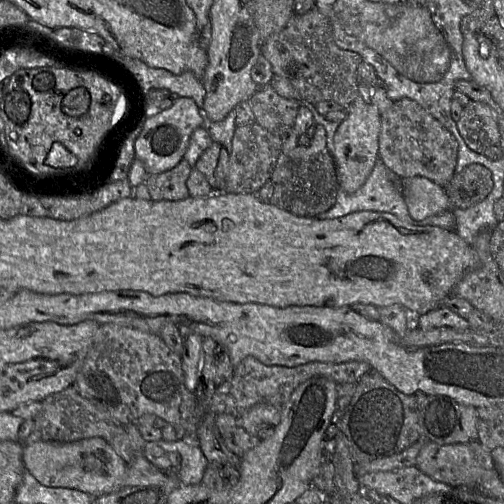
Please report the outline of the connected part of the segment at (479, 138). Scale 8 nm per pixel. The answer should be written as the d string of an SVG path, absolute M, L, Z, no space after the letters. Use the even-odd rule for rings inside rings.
M471 100L463 108L457 129L466 145L475 152L483 154L487 147L500 144L497 116L483 102Z

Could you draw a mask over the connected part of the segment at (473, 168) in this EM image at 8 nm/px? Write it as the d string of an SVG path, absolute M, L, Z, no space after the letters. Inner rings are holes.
M474 163L455 173L444 187L450 208L468 208L483 201L493 188L492 174L485 166Z

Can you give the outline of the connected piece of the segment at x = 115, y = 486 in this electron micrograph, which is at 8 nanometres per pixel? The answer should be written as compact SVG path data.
M101 437L73 442L36 441L23 446L23 463L31 475L47 487L80 490L93 497L123 488L127 463Z

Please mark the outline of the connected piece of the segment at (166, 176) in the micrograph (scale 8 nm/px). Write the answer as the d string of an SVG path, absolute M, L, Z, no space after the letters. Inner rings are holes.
M182 159L175 167L165 172L148 175L145 184L153 201L179 201L188 197L186 181L193 167Z

